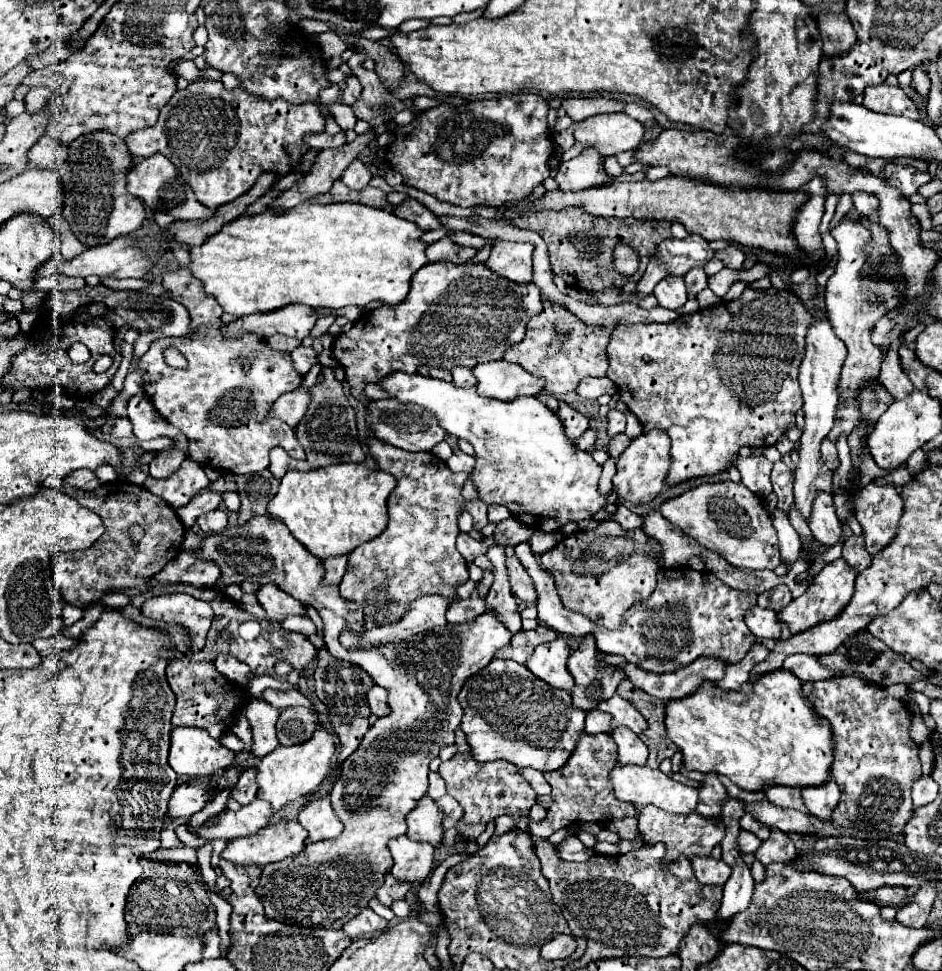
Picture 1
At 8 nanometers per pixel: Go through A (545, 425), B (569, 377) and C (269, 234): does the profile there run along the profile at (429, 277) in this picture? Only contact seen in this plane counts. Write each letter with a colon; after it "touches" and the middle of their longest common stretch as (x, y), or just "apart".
A: touches (394, 373)
B: touches (526, 325)
C: touches (409, 288)

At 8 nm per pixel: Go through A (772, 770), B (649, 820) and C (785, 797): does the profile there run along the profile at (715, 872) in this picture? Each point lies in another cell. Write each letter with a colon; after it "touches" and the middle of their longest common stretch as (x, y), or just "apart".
A: apart
B: touches (699, 856)
C: apart

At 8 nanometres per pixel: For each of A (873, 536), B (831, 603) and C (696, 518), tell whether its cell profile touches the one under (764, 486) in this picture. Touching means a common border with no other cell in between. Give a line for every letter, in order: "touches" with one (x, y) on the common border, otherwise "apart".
A: apart
B: apart
C: touches (751, 491)

